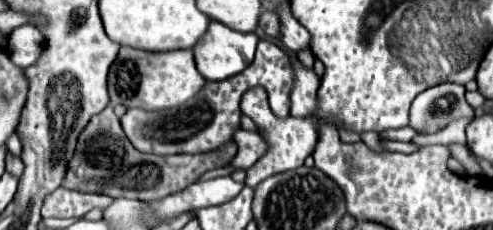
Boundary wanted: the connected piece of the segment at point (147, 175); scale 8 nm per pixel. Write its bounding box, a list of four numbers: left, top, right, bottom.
[63,105,237,201]

